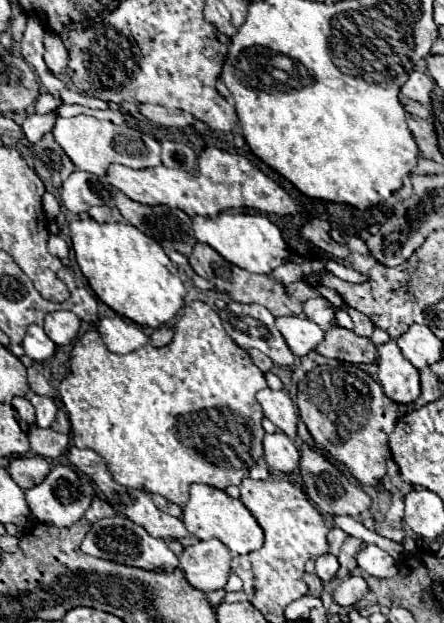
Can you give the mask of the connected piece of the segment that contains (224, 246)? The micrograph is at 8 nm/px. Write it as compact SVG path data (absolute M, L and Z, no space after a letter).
M223 212L215 218L197 216L193 218L193 230L199 242L209 244L227 262L253 274L269 274L287 260L287 242L283 240L281 230L267 216L260 213Z

